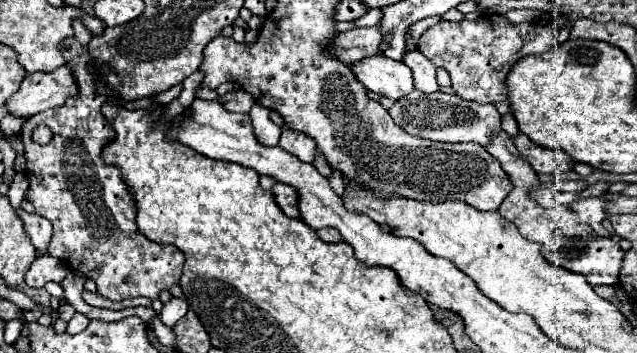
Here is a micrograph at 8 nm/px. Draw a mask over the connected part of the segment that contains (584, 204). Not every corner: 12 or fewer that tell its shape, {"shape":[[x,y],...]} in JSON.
{"shape":[[581,199],[569,207],[597,235],[611,237],[603,225],[605,201]]}

